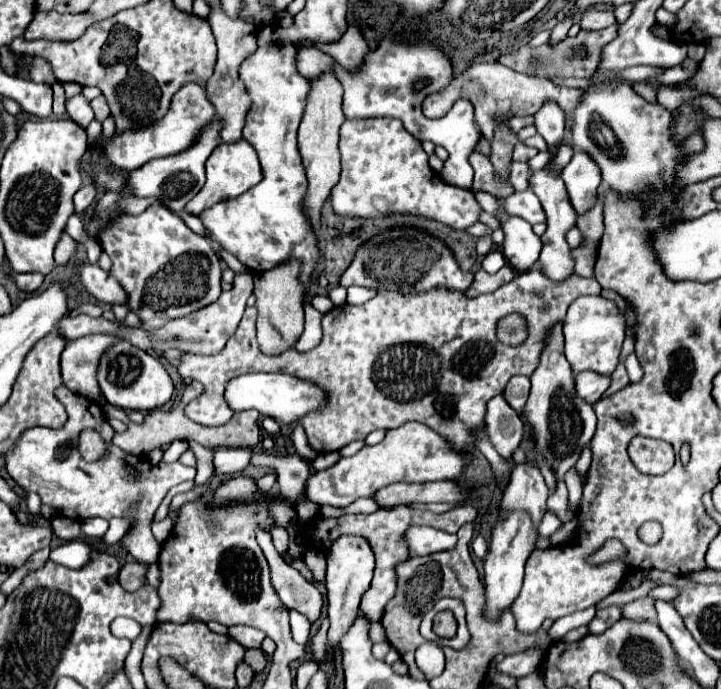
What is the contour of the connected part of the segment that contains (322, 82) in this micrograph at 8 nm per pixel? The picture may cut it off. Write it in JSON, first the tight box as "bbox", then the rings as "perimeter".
{"bbox":[297,72,345,234],"perimeter":[[[323,72],[319,78],[311,78],[311,92],[307,96],[307,108],[303,110],[303,120],[299,124],[297,132],[297,142],[299,142],[299,152],[303,158],[303,166],[307,170],[307,180],[309,180],[309,190],[307,190],[307,200],[305,200],[305,212],[319,234],[319,212],[323,202],[329,198],[331,188],[339,180],[339,128],[345,122],[343,110],[341,110],[341,96],[343,96],[343,86],[339,84],[335,72]]]}

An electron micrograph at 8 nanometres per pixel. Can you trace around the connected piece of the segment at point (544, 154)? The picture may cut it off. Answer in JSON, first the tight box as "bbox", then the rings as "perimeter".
{"bbox":[528,151,552,170],"perimeter":[[[540,151],[536,156],[528,161],[528,165],[532,170],[542,169],[551,160],[552,155],[548,151]]]}

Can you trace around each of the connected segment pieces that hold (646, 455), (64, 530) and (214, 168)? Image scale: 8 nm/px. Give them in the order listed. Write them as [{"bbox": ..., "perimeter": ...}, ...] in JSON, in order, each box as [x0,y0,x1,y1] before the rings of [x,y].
[{"bbox":[629,436,675,476],"perimeter":[[[637,436],[629,444],[629,458],[639,472],[657,476],[671,470],[675,462],[675,452],[673,446],[663,440]]]},{"bbox":[51,516,81,542],"perimeter":[[[55,516],[55,518],[51,518],[51,530],[53,530],[53,534],[57,538],[61,538],[65,542],[75,540],[81,534],[79,522],[77,520],[67,520],[67,516]]]},{"bbox":[185,140,261,216],"perimeter":[[[239,140],[233,144],[221,142],[213,154],[207,158],[205,164],[205,172],[207,172],[207,182],[203,184],[203,188],[197,192],[195,198],[191,198],[185,206],[185,212],[199,216],[203,210],[223,202],[223,200],[231,200],[243,192],[247,192],[249,188],[253,188],[255,184],[261,182],[261,166],[257,160],[257,152],[255,148],[247,142],[247,140]]]}]

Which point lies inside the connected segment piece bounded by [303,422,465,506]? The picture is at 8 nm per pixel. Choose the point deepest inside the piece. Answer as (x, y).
(413, 453)

